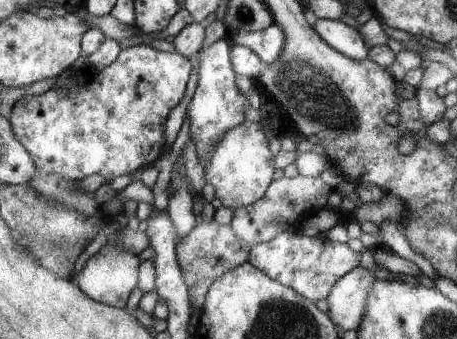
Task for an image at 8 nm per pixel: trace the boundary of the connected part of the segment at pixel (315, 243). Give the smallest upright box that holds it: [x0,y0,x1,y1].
[248,229,362,302]

